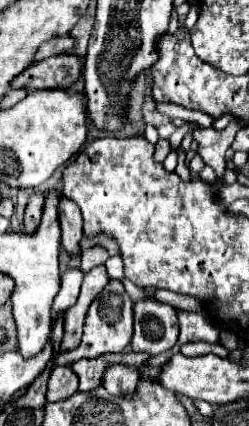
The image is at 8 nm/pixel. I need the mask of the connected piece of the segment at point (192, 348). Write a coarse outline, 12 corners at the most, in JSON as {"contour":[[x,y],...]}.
{"contour":[[186,342],[180,346],[184,356],[218,354],[228,358],[220,342]]}

